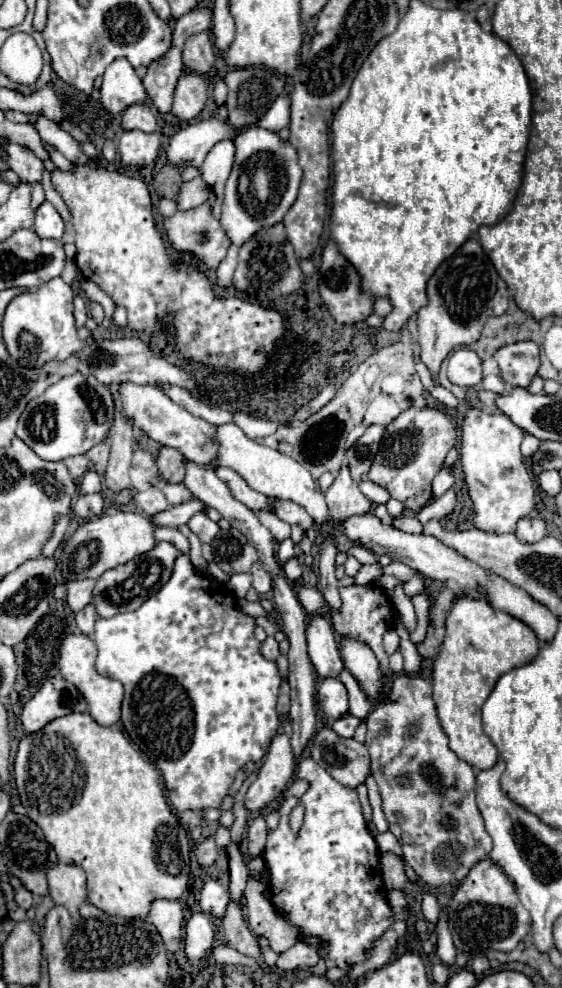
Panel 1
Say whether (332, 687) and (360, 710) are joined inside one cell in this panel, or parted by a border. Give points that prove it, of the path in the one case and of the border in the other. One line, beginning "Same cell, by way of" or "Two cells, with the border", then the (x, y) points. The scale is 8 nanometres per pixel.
Two cells, with the border (339, 678), (347, 690), (347, 695), (349, 698), (349, 715)

